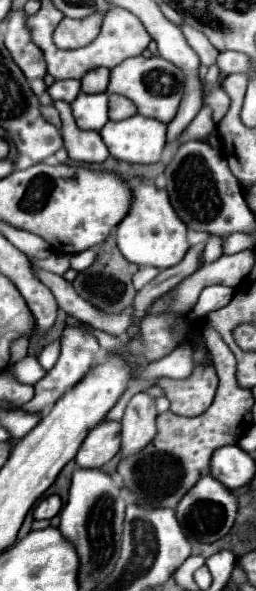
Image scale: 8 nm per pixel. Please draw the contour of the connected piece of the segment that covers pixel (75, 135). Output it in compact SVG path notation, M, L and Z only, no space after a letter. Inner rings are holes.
M54 100L54 108L60 112L62 120L62 138L64 138L64 148L74 162L84 162L84 164L100 164L108 158L108 148L104 146L104 140L98 132L94 130L80 130L74 122L72 108L64 100Z

